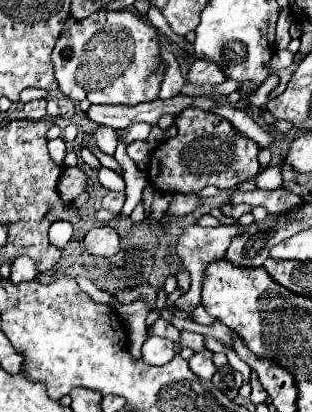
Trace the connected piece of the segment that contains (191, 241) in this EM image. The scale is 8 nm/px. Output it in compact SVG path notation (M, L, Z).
M237 224L219 226L219 228L203 228L203 226L189 226L177 240L177 258L191 274L191 288L183 294L175 306L183 312L193 312L201 304L201 276L209 262L223 258L227 246L237 232Z

